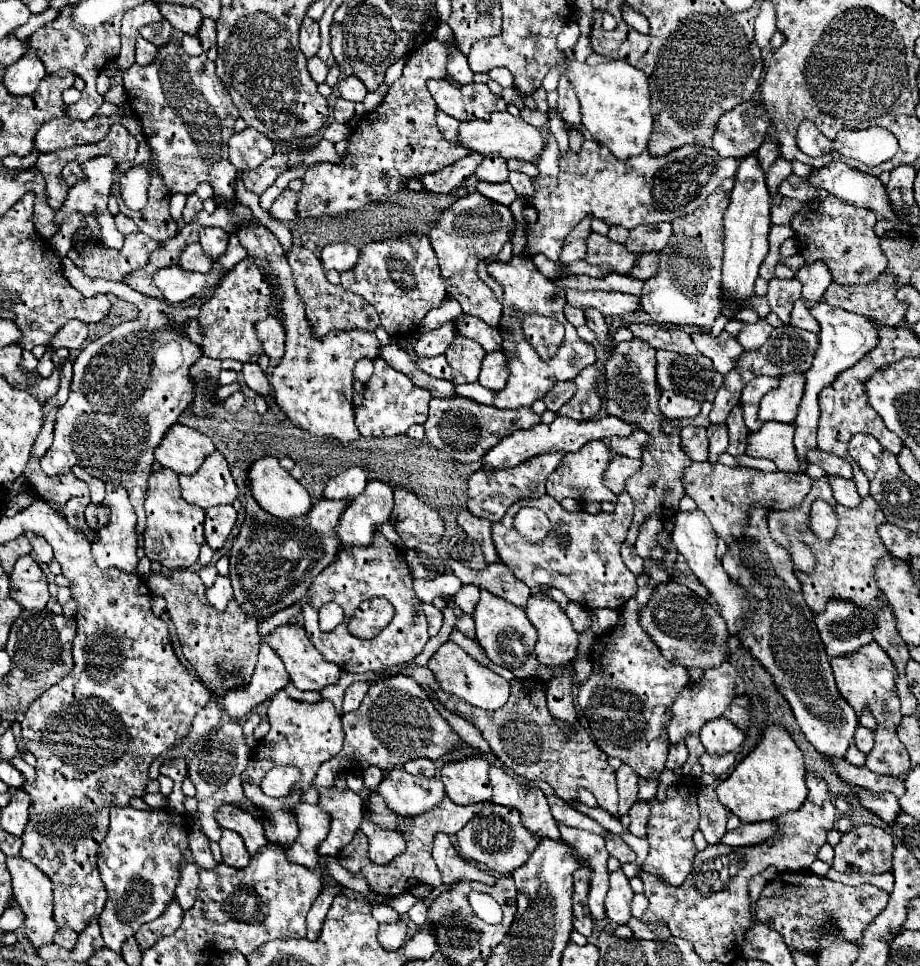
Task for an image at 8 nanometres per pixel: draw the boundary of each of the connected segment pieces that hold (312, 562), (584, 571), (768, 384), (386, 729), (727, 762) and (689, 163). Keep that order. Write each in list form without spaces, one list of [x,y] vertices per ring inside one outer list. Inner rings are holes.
[[[246,489],[244,523],[230,549],[230,581],[234,599],[244,607],[244,611],[262,619],[298,603],[306,595],[308,583],[332,563],[338,551],[336,525],[348,505],[348,499],[334,501],[320,497],[306,515],[280,521],[256,505],[250,489]],[[300,559],[304,559],[304,569],[296,569]]]
[[[626,491],[618,495],[614,513],[600,512],[596,515],[584,510],[564,511],[556,499],[544,495],[534,503],[528,501],[514,503],[506,511],[504,519],[492,525],[492,539],[500,561],[508,565],[514,577],[524,581],[528,587],[542,587],[542,589],[556,587],[570,601],[580,603],[590,611],[600,607],[620,609],[628,599],[636,595],[636,577],[630,569],[626,569],[620,557],[620,545],[630,527],[630,519],[632,519],[632,499]],[[526,505],[538,507],[548,515],[550,531],[544,541],[528,543],[514,529],[514,515],[520,511],[520,507]]]
[[[756,377],[752,379],[744,391],[742,391],[742,397],[740,397],[740,407],[742,407],[742,413],[744,413],[744,425],[748,427],[748,431],[760,431],[760,427],[764,425],[758,417],[758,405],[760,405],[760,399],[778,385],[778,379],[776,377]]]
[[[394,675],[384,681],[372,683],[362,705],[342,717],[342,725],[346,733],[344,747],[336,757],[320,765],[312,781],[316,789],[332,787],[332,779],[338,773],[364,771],[370,765],[376,765],[382,771],[390,771],[394,767],[402,767],[406,761],[420,757],[436,761],[446,753],[458,749],[462,743],[458,733],[432,707],[422,687],[408,675]]]
[[[742,747],[738,749],[738,751],[734,751],[734,753],[726,753],[726,755],[708,755],[708,753],[704,753],[702,757],[700,757],[700,765],[702,765],[702,771],[704,773],[714,773],[714,775],[722,775],[722,773],[726,773],[726,771],[730,771],[732,767],[734,767],[734,763],[736,763],[736,755],[742,751]]]
[[[584,141],[578,153],[568,151],[560,155],[558,165],[560,173],[556,177],[534,177],[534,185],[548,187],[548,191],[540,195],[544,197],[540,201],[542,205],[534,203],[524,209],[524,253],[528,257],[542,253],[552,261],[558,261],[566,235],[588,215],[626,229],[688,215],[704,203],[708,193],[722,185],[722,179],[734,177],[736,173],[736,159],[720,159],[716,151],[698,145],[680,147],[664,157],[654,157],[644,151],[644,155],[620,163],[606,147],[600,147],[600,143]]]

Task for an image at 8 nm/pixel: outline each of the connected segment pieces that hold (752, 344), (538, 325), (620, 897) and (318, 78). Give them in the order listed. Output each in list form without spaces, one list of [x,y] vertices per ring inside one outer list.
[[[758,321],[754,325],[750,323],[744,323],[740,335],[736,337],[740,341],[740,345],[746,349],[746,351],[752,351],[752,349],[758,349],[764,345],[764,341],[770,337],[772,333],[772,327],[764,321]]]
[[[526,315],[522,319],[522,329],[528,343],[538,351],[542,359],[550,359],[558,351],[564,337],[562,323],[542,315]]]
[[[622,869],[610,873],[610,889],[604,899],[606,917],[618,925],[626,925],[630,915],[630,903],[632,903],[634,891],[628,883],[628,877],[622,873]]]
[[[310,57],[308,59],[308,73],[312,75],[312,79],[316,83],[324,83],[326,81],[326,73],[328,73],[328,65],[320,57]]]

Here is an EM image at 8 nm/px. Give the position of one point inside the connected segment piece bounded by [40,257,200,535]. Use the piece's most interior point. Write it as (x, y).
(129, 386)

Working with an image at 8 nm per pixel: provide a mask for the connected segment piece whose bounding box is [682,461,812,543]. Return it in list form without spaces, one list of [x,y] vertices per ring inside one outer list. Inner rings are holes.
[[[690,463],[684,469],[684,493],[692,497],[698,509],[710,519],[718,537],[732,543],[746,529],[746,513],[754,503],[768,507],[770,511],[786,511],[802,503],[812,487],[812,479],[804,473],[762,473],[749,467],[728,467],[720,463]]]

